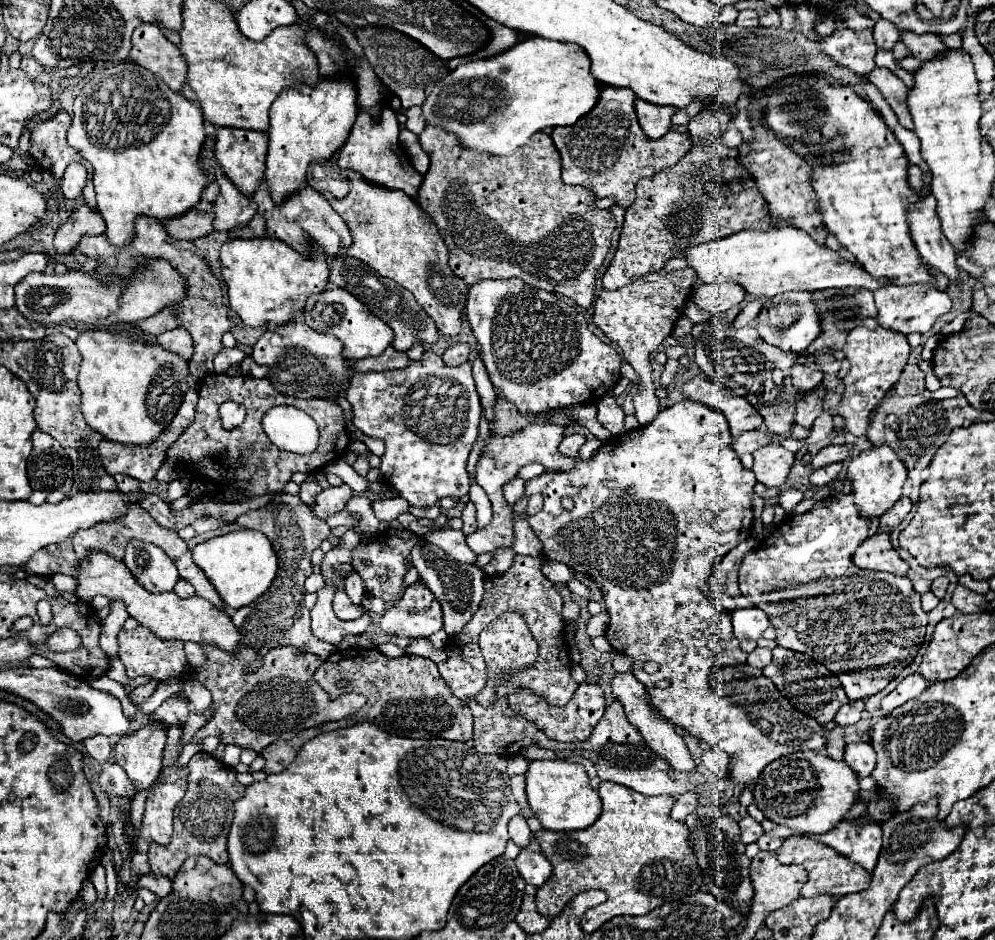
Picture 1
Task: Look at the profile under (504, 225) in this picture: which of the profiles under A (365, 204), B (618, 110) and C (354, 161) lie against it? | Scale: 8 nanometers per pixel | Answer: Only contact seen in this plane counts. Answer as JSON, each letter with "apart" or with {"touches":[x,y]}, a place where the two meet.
{"A":{"touches":[444,243]},"B":{"touches":[561,171]},"C":{"touches":[419,186]}}

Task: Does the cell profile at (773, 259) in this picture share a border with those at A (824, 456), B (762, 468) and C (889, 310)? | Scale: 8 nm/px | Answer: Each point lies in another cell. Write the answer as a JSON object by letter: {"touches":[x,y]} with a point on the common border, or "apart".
{"A":"apart","B":"apart","C":{"touches":[881,287]}}

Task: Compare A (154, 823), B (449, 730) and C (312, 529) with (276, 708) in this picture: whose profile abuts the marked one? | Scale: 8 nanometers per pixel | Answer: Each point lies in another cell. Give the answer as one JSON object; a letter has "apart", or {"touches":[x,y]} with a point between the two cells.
{"A":{"touches":[177,759]},"B":{"touches":[341,694]},"C":{"touches":[299,650]}}

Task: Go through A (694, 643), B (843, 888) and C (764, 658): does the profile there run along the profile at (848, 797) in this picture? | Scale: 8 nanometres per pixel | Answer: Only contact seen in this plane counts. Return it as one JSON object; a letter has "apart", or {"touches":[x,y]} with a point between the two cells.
{"A":{"touches":[781,757]},"B":{"touches":[805,833]},"C":"apart"}

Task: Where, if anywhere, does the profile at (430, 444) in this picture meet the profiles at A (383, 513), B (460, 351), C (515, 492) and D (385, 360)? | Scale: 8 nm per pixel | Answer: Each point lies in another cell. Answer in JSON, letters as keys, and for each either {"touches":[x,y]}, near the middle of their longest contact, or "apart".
{"A":{"touches":[404,499]},"B":{"touches":[451,365]},"C":"apart","D":{"touches":[382,370]}}

